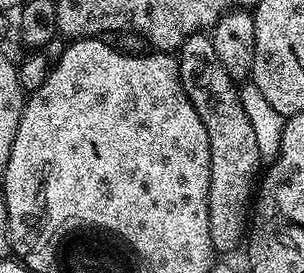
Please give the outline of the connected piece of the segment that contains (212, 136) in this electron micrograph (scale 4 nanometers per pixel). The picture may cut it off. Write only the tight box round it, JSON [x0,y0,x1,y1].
[177,33,262,253]

